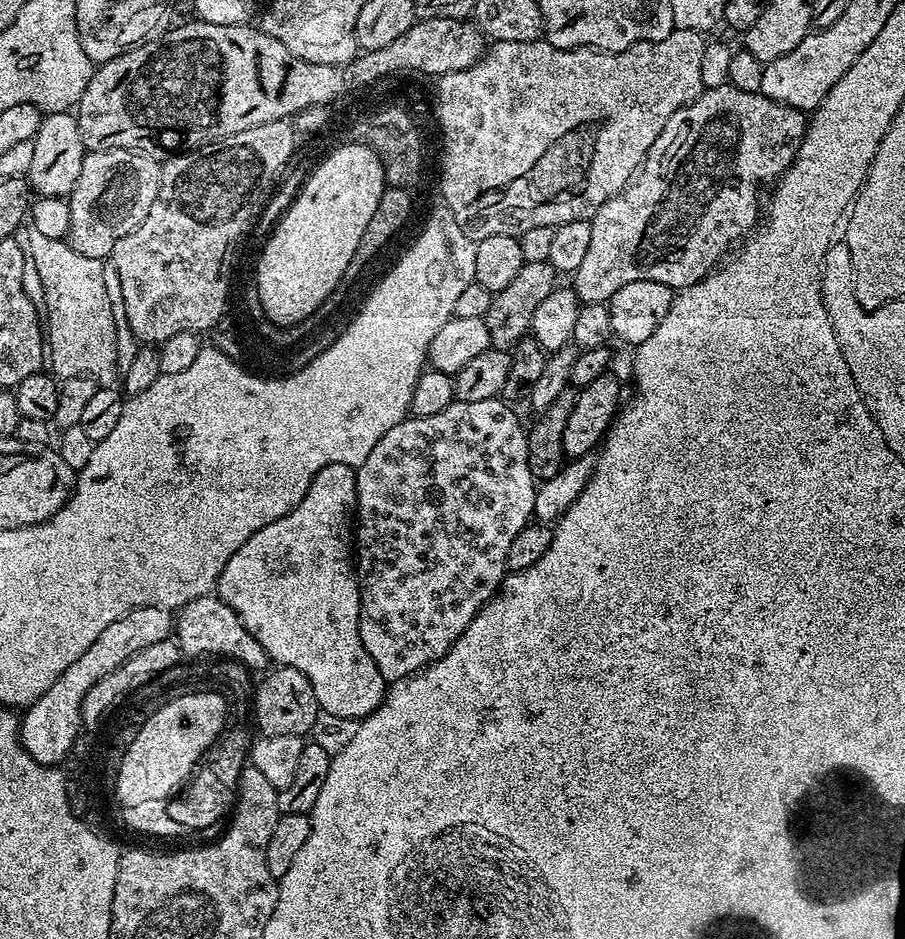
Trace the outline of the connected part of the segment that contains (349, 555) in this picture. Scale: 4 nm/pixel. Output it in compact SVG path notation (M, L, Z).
M335 464L318 470L318 474L310 482L310 490L304 495L302 502L298 502L298 506L294 506L286 514L282 514L282 518L278 518L278 522L270 522L270 526L262 526L262 530L258 530L258 534L246 538L246 542L242 542L242 546L238 546L238 550L234 550L234 558L230 558L230 562L226 562L214 592L222 602L226 602L226 606L230 606L230 610L234 610L234 614L238 614L238 618L246 626L246 630L250 630L250 634L254 634L254 638L258 642L262 642L269 661L294 670L302 670L302 674L306 674L310 686L314 686L316 701L319 702L323 711L338 714L338 718L361 721L384 701L386 681L382 678L374 658L370 658L370 654L366 654L366 646L362 646L360 581L354 567L354 521L357 516L356 469L345 464Z

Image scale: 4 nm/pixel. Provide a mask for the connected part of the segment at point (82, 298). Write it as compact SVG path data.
M29 227L25 241L26 253L32 256L40 282L43 286L44 332L46 335L46 352L51 373L57 379L90 375L95 378L99 387L113 387L118 380L118 351L120 345L115 334L115 320L108 301L104 283L104 262L86 258L78 254L67 241L44 237L38 230Z

